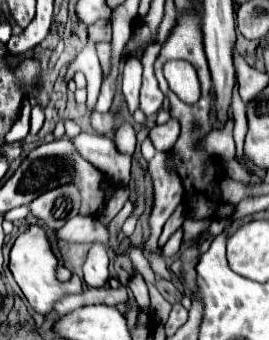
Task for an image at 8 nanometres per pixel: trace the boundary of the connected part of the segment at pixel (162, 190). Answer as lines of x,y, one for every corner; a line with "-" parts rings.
156,153
154,159
148,163
148,175
152,179
154,187
154,203
152,213
148,217
150,225
150,237
144,239
142,249
152,255
160,255
158,249
158,237
162,233
164,223
174,213
174,209
182,203
182,183
166,169
166,153

